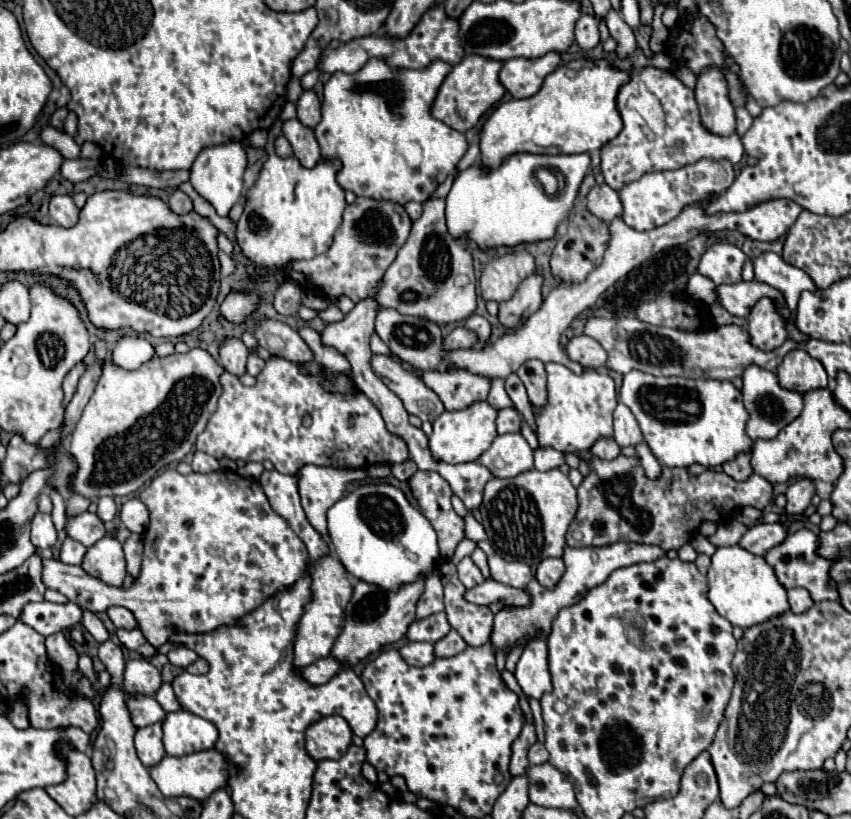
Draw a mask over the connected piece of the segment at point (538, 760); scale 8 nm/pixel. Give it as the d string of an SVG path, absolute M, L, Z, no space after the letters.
M535 742L529 748L529 764L543 764L549 760L549 752L545 750L545 746L541 742Z

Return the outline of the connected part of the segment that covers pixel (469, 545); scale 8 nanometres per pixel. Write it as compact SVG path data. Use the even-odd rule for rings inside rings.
M464 538L456 548L455 554L450 561L457 565L465 556L470 556L477 544L470 539Z

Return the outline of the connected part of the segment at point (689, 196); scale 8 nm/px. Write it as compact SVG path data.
M703 158L695 164L687 164L677 170L665 172L647 172L639 180L625 184L619 190L619 198L623 204L623 220L627 226L635 230L651 230L667 224L679 212L691 204L703 204L713 196L723 194L735 182L735 170L729 160L711 160Z

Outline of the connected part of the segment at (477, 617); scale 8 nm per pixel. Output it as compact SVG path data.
M449 560L437 568L437 574L445 588L445 612L451 628L455 628L461 638L473 648L487 644L491 640L493 612L487 606L469 604L463 600L465 586L459 582L457 570Z

